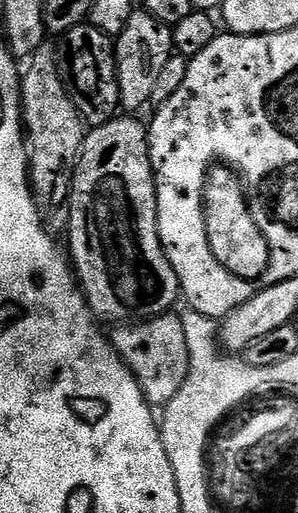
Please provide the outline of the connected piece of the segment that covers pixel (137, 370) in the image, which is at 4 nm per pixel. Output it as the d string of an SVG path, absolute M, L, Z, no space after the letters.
M169 312L161 318L117 326L120 327L116 331L111 331L111 344L119 352L120 359L128 365L128 371L138 380L142 396L153 408L168 407L170 400L178 396L178 388L186 384L190 368L190 348L186 348L186 332L182 328L181 315Z

